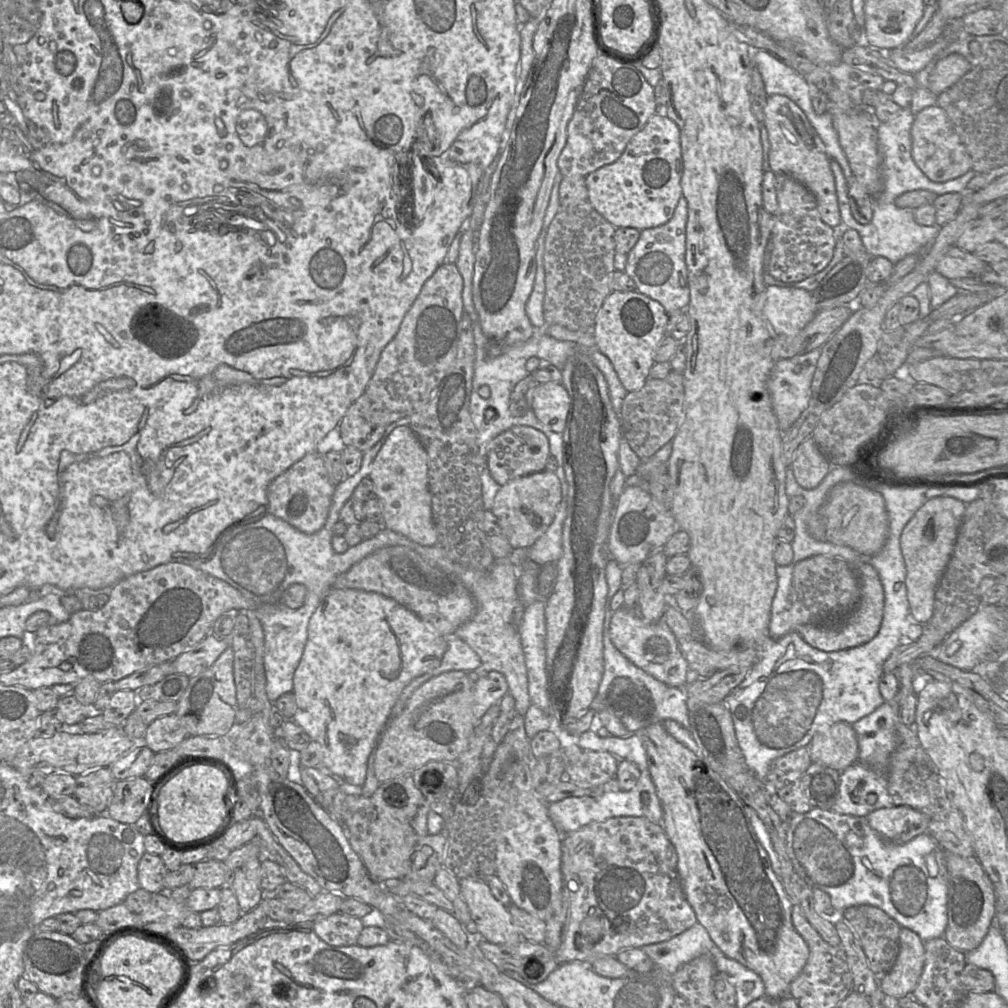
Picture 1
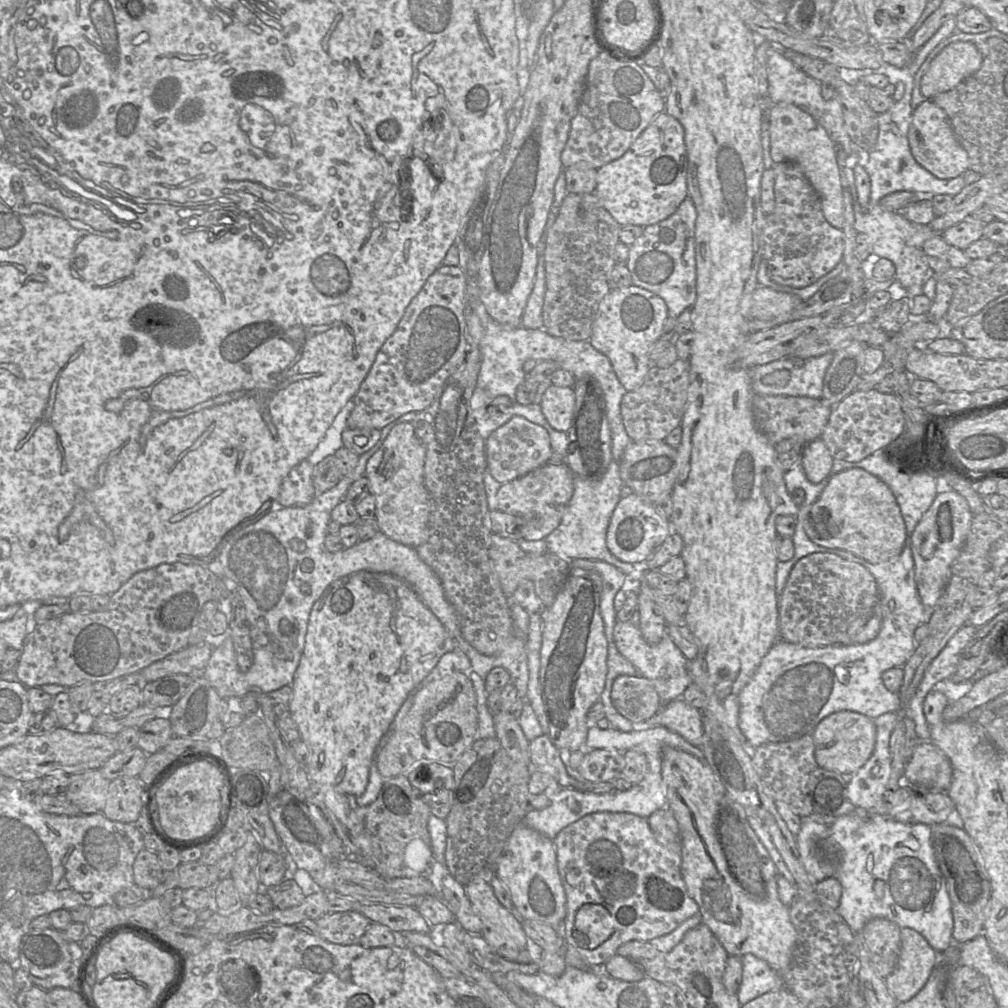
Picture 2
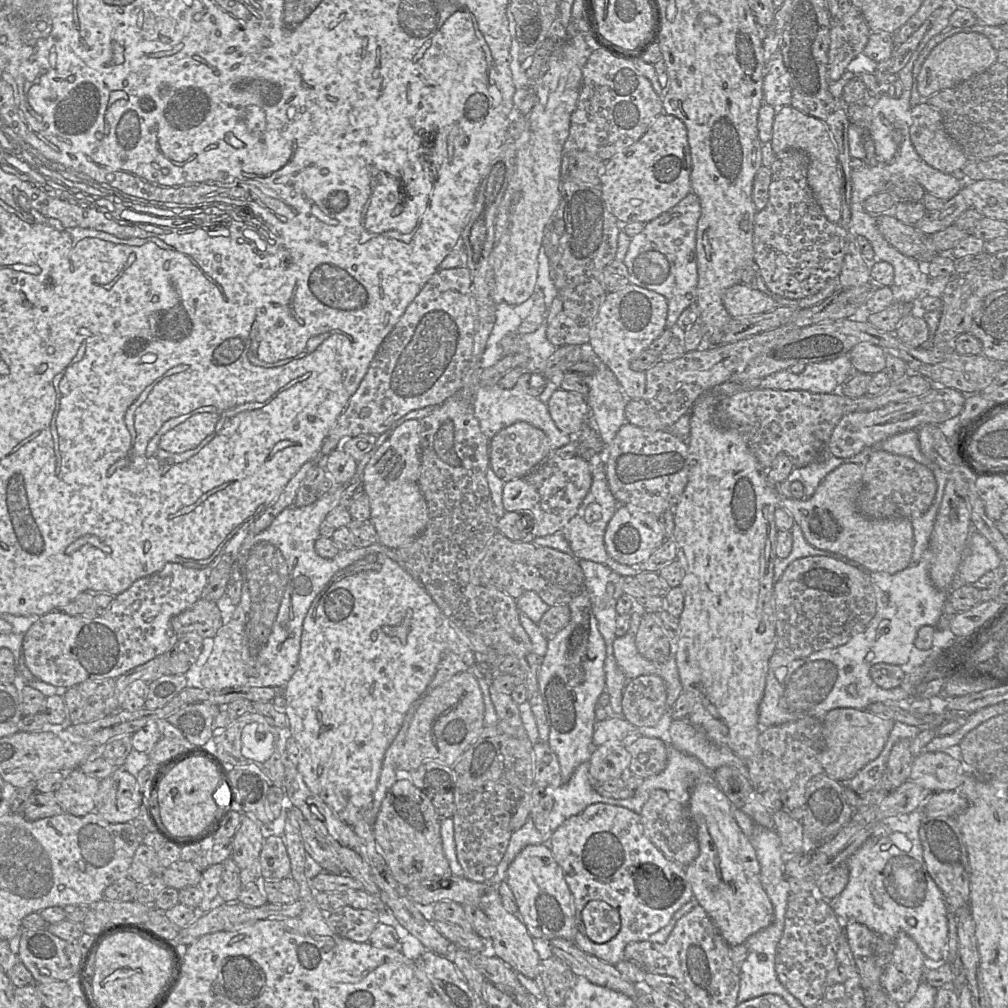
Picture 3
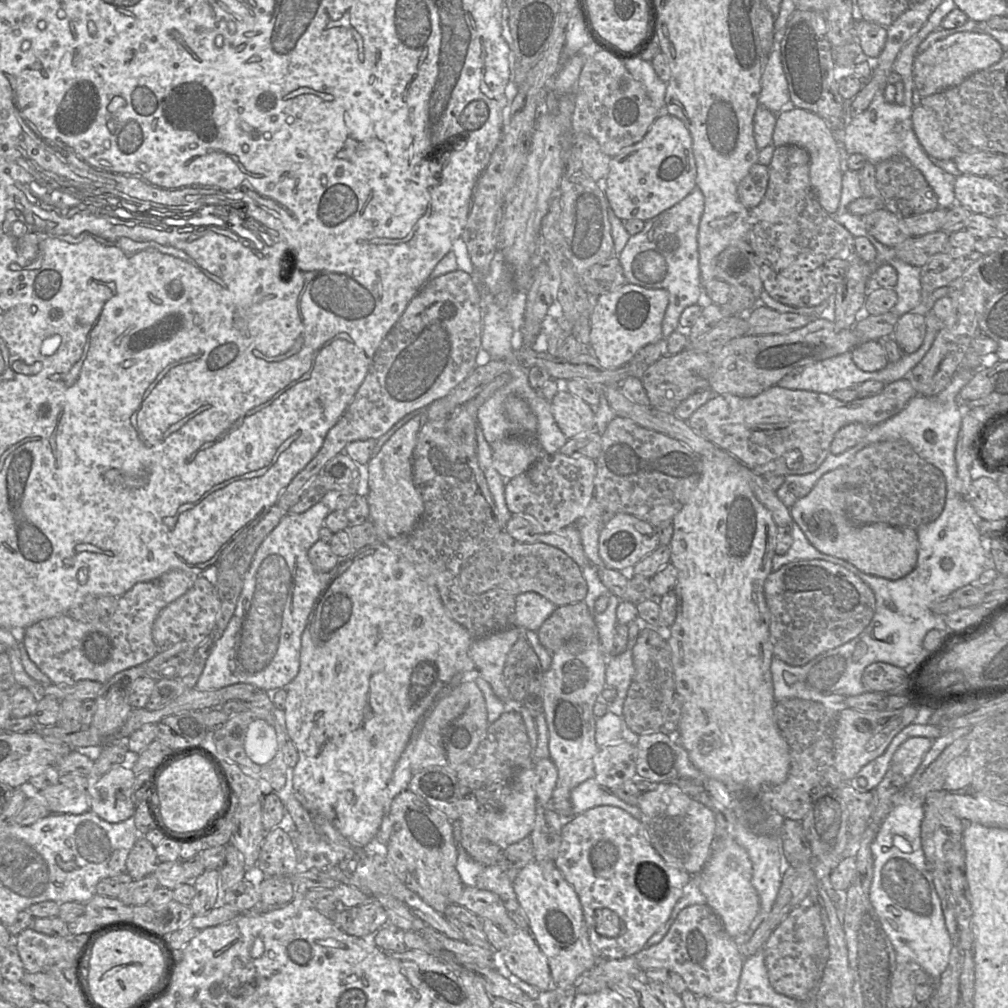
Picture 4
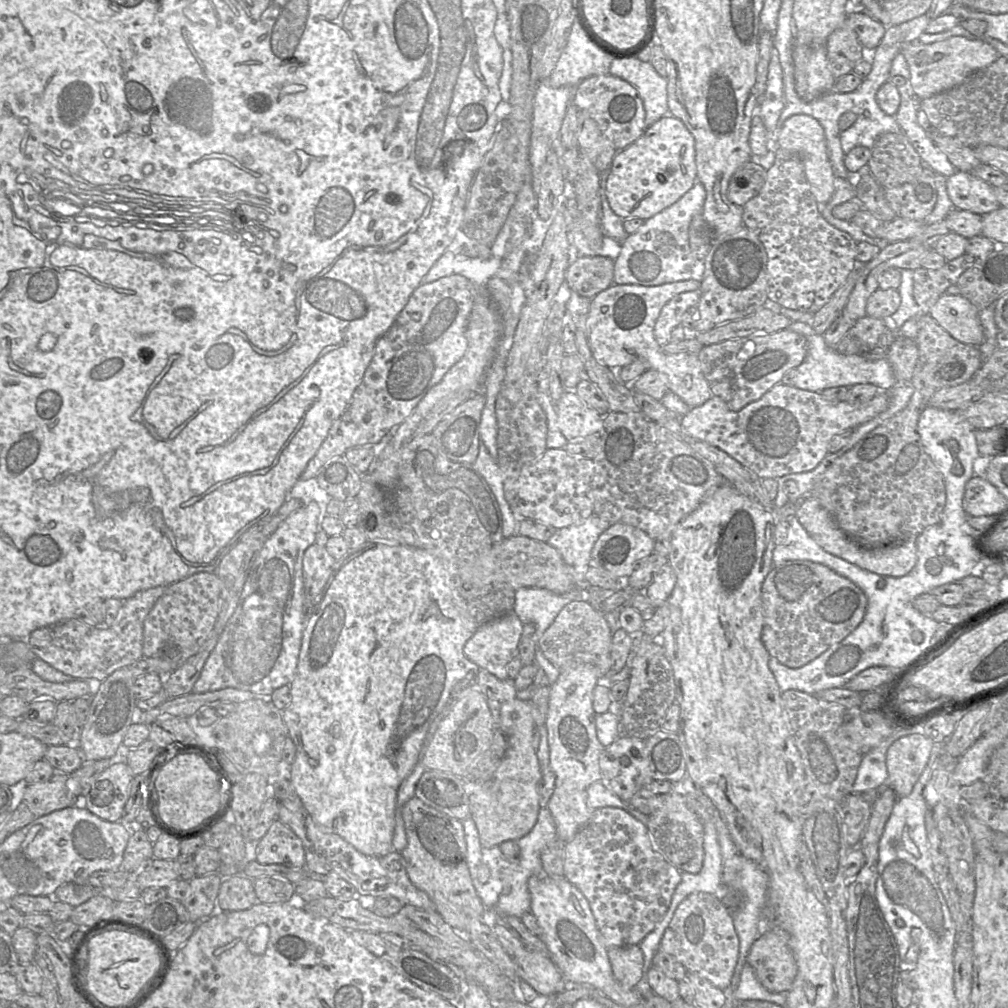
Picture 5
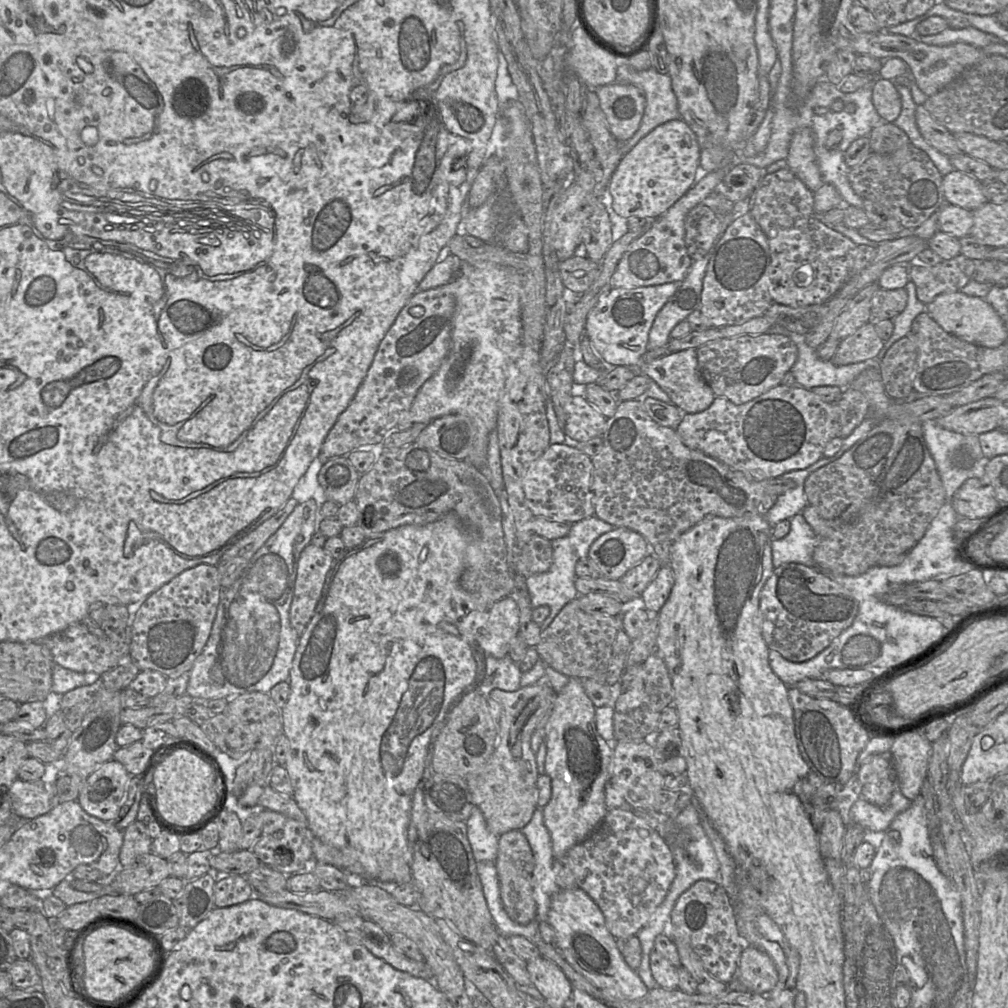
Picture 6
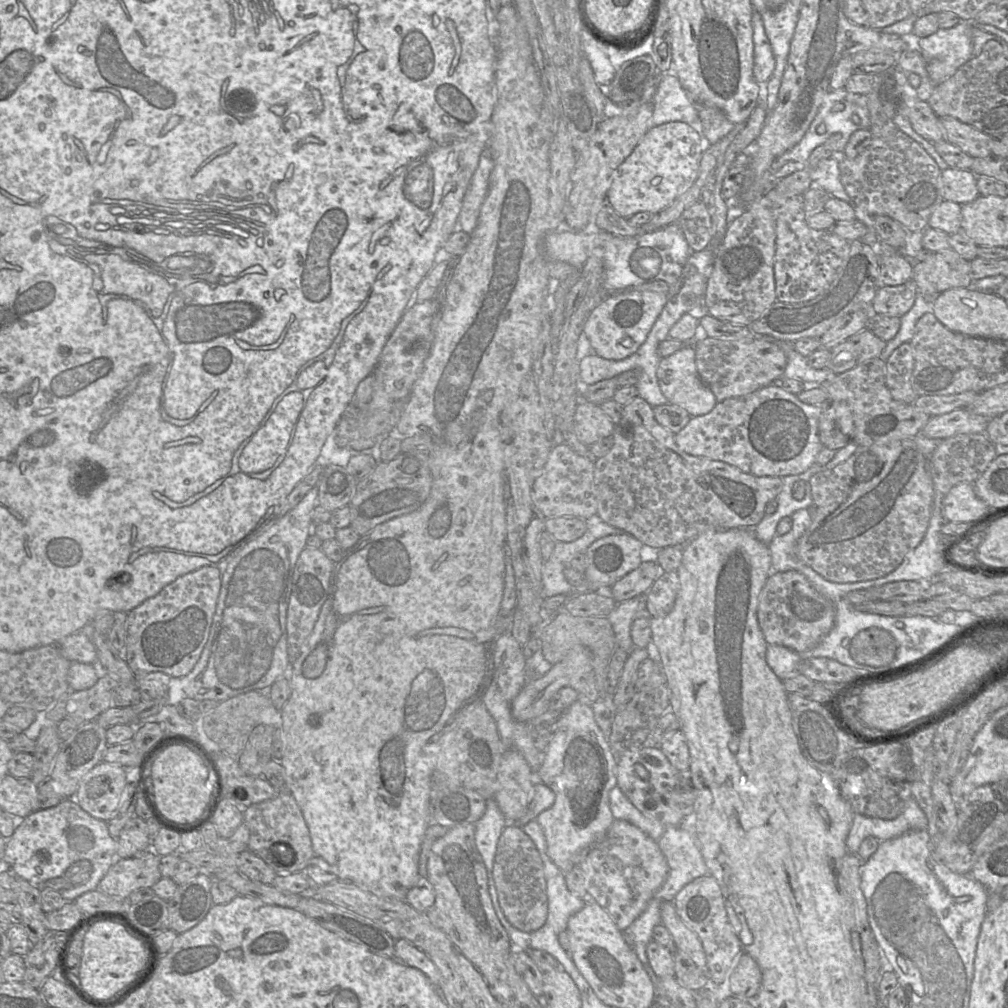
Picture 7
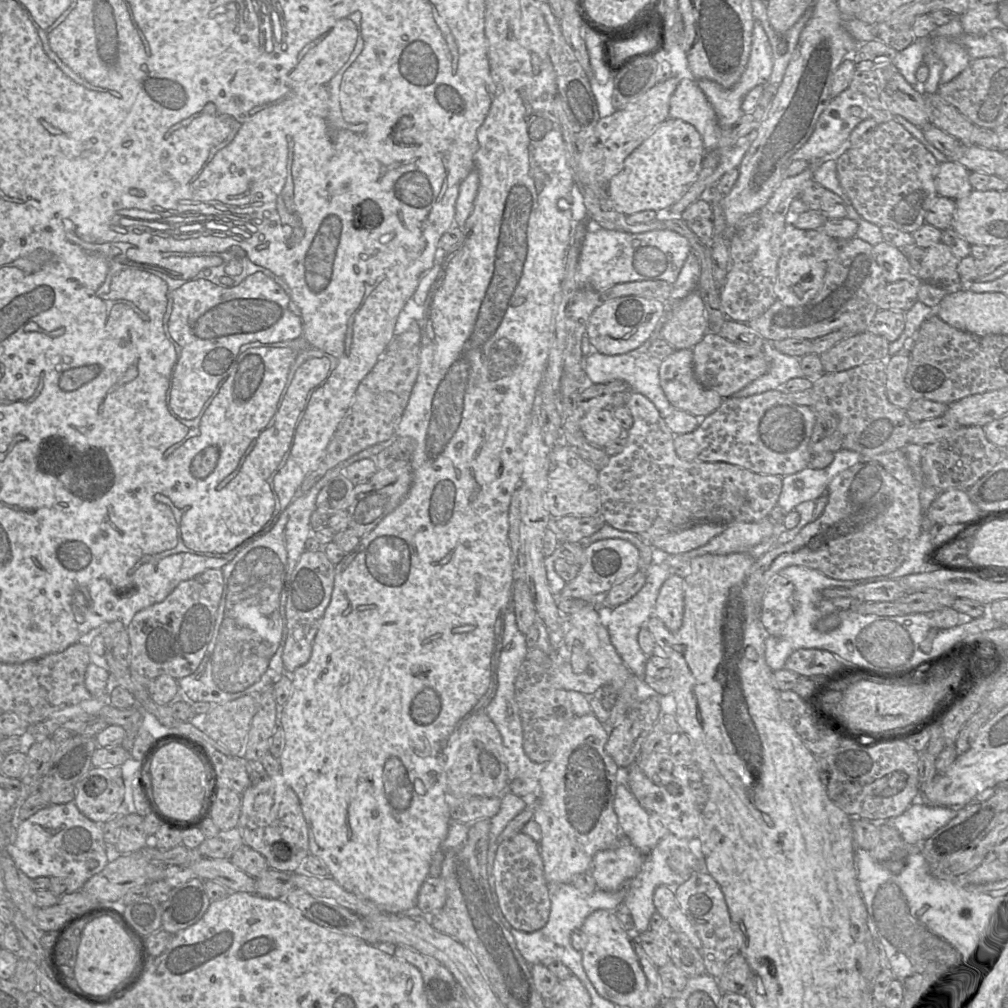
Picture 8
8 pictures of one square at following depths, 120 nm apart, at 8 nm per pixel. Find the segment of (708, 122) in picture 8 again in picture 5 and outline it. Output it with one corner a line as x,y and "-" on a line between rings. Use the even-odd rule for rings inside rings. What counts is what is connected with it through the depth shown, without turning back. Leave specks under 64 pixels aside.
638,58
612,60
610,74
637,89
645,109
646,128
668,114
668,80
660,76
650,62

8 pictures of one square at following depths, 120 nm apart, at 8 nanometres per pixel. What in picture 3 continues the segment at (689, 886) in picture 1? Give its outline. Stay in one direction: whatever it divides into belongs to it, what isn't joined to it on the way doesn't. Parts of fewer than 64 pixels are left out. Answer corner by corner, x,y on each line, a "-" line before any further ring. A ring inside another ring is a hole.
701,782
690,792
687,808
697,825
699,855
685,866
686,877
692,887
694,898
703,907
721,936
729,946
744,944
749,937
768,927
774,919
773,905
760,879
760,864
756,851
738,824
733,811
736,808
716,782

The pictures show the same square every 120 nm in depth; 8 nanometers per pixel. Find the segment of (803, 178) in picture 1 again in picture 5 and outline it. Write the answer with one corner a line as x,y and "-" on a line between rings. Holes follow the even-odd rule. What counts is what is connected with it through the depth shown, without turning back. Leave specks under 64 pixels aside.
806,114
792,115
786,119
778,131
775,145
775,148
787,150
800,157
813,196
820,206
827,204
834,193
835,174
829,160
826,138
821,124

